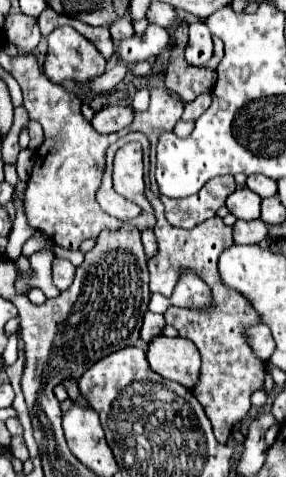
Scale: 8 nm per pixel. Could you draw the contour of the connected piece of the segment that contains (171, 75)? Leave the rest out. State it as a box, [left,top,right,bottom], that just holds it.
[165,23,215,103]

